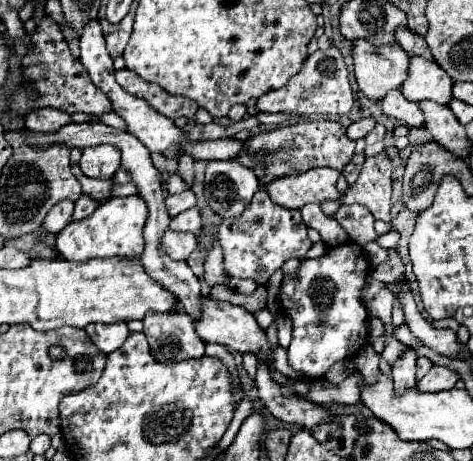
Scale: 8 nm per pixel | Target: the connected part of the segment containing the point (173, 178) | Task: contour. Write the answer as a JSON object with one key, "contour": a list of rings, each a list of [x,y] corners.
{"contour":[[[172,174],[168,177],[166,188],[171,195],[178,194],[190,188],[181,177],[177,174]]]}

